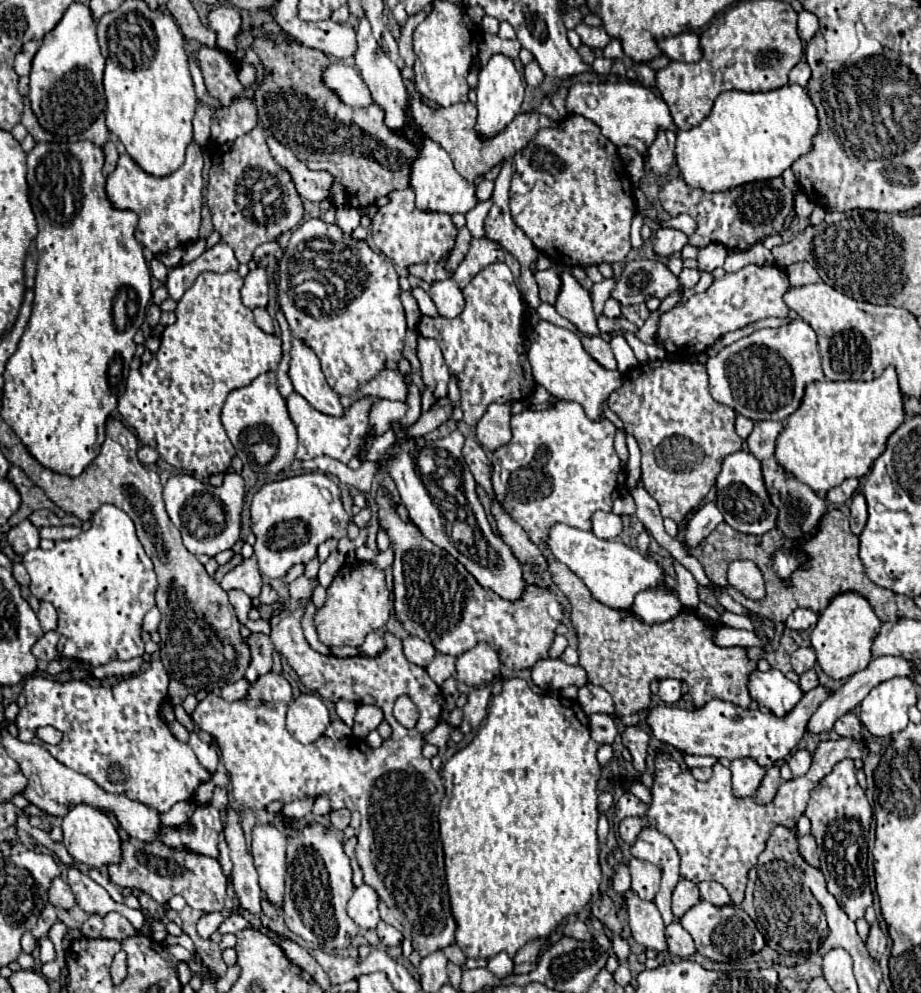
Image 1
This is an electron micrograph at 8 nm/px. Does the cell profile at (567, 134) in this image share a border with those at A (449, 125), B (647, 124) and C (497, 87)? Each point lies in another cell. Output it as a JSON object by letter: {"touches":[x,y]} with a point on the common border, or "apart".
{"A":{"touches":[535,137]},"B":{"touches":[597,127]},"C":"apart"}

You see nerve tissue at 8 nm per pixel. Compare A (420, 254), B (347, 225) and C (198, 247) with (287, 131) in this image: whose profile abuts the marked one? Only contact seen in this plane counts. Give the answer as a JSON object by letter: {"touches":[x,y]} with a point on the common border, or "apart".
{"A":{"touches":[399,190]},"B":{"touches":[348,208]},"C":"apart"}

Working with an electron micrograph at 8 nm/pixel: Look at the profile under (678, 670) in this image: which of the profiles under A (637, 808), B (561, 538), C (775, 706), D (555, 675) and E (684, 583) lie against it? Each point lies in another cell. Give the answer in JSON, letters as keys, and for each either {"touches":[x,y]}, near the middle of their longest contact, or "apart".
{"A":"apart","B":{"touches":[584,584]},"C":{"touches":[748,684]},"D":{"touches":[584,671]},"E":{"touches":[691,608]}}

